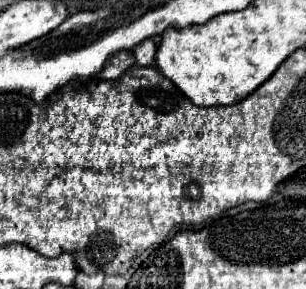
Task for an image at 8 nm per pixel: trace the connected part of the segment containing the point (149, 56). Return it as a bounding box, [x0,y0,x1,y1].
[133,40,157,66]

